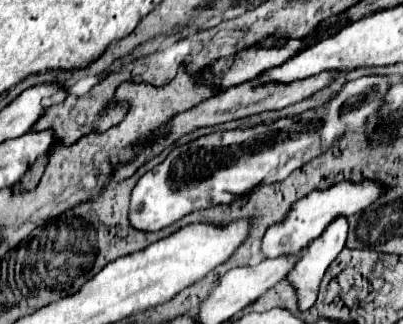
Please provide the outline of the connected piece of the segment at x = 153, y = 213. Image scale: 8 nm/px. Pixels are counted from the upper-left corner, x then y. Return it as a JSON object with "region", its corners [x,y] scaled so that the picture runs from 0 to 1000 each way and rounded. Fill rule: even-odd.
{"region":[[[896,238],[866,250],[846,287],[811,318],[816,343],[757,343],[732,367],[692,367],[623,398],[524,410],[434,454],[400,509],[365,528],[330,577],[320,633],[325,694],[340,713],[395,713],[479,651],[563,633],[643,571],[707,552],[737,515],[811,466],[861,392],[896,398],[911,355],[940,336],[955,281],[950,238]]]}

